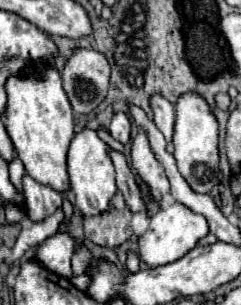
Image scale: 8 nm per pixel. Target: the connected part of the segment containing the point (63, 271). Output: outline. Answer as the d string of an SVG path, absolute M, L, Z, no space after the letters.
M58 231L56 235L48 237L40 245L36 245L34 259L48 271L70 279L72 277L70 261L76 251L78 251L78 241L68 231Z

